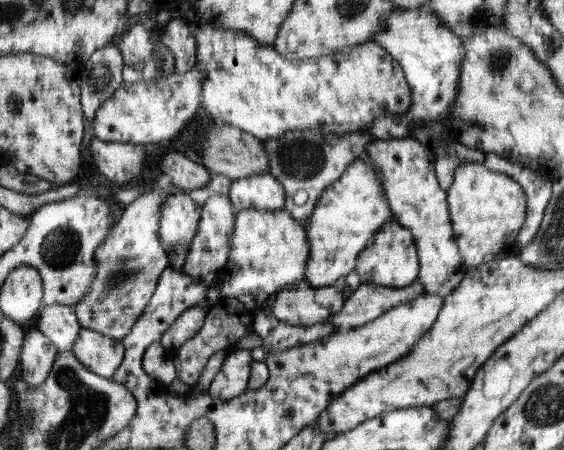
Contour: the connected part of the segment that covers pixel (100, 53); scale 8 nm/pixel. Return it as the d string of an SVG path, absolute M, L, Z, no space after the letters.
M108 42L106 46L96 50L88 59L86 65L81 68L82 108L85 109L86 119L93 120L98 108L124 85L123 82L123 56L122 50L114 42Z

